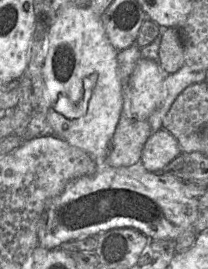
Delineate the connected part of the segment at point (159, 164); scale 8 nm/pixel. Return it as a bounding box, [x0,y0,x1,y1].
[140,128,180,172]

